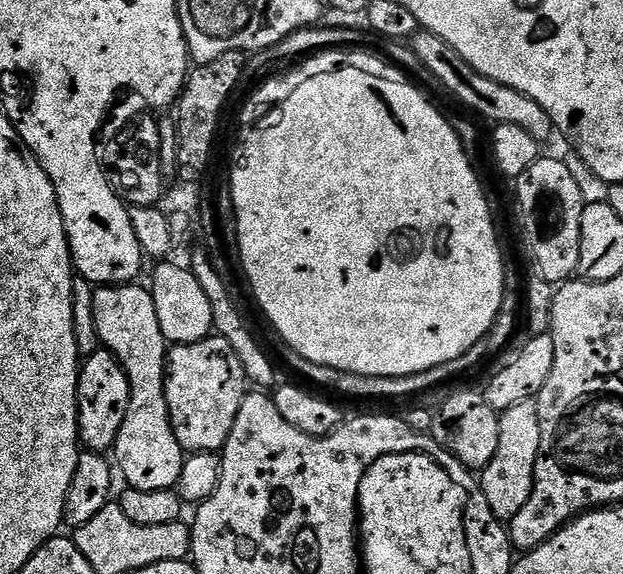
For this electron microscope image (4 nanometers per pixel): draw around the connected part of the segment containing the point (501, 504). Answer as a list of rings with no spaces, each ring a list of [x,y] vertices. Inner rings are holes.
[[[535,400],[520,401],[512,409],[501,412],[498,417],[500,425],[500,445],[496,445],[496,457],[480,472],[480,482],[492,513],[503,521],[509,521],[528,505],[528,497],[534,488],[534,470],[540,453],[540,413]]]

